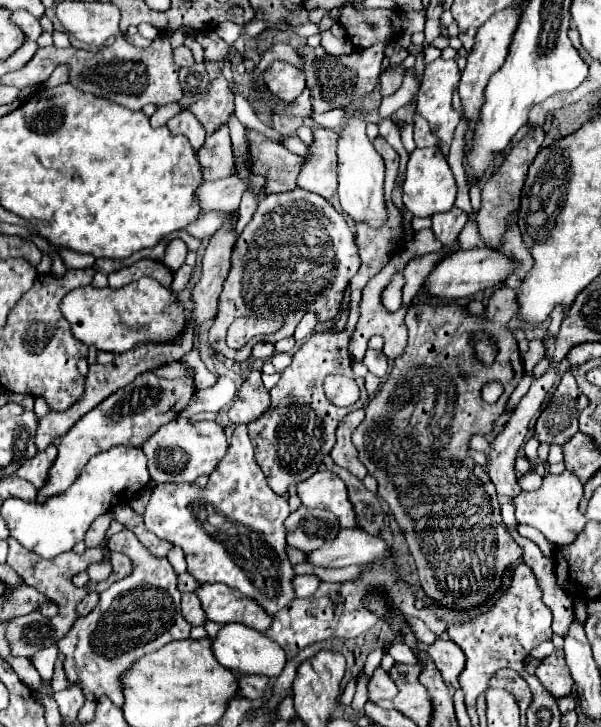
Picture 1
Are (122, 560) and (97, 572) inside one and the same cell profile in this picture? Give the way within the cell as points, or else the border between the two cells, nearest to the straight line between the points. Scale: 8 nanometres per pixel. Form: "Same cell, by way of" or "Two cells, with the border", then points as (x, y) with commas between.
Two cells, with the border (93, 585), (108, 579), (113, 570), (110, 561)

